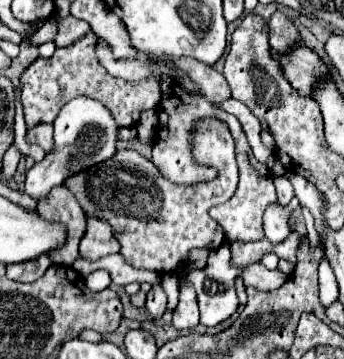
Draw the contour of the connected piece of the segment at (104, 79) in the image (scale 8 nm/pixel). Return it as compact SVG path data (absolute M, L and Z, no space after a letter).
M89 32L85 38L79 38L71 46L57 48L53 58L49 60L39 58L25 70L25 74L21 76L21 102L25 108L27 128L33 128L41 122L51 124L57 118L59 110L75 96L89 96L105 104L113 112L119 126L135 126L139 122L141 112L159 106L161 100L159 82L151 78L143 78L139 82L113 78L101 66L95 54L95 46L97 46L97 36Z

